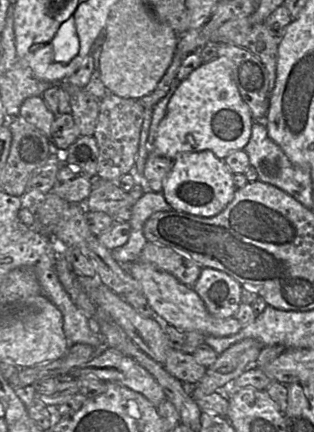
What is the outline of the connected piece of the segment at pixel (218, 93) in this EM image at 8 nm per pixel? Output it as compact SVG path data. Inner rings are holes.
M225 58L202 63L183 79L170 98L153 143L153 151L173 159L183 152L211 150L219 159L242 150L249 142L253 119Z

